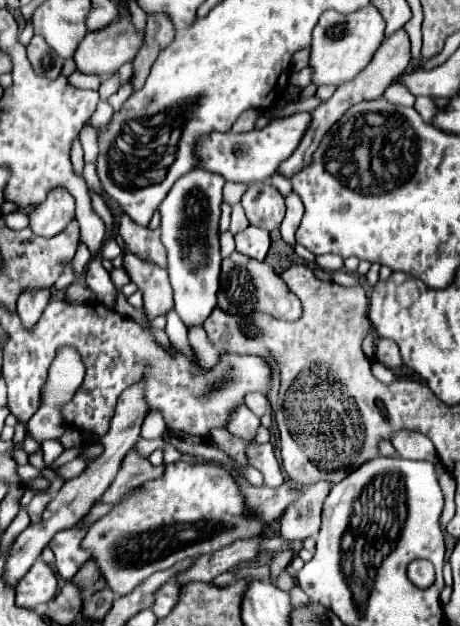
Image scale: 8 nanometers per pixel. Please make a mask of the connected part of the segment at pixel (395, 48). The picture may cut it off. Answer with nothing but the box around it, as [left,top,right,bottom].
[279,27,411,177]

